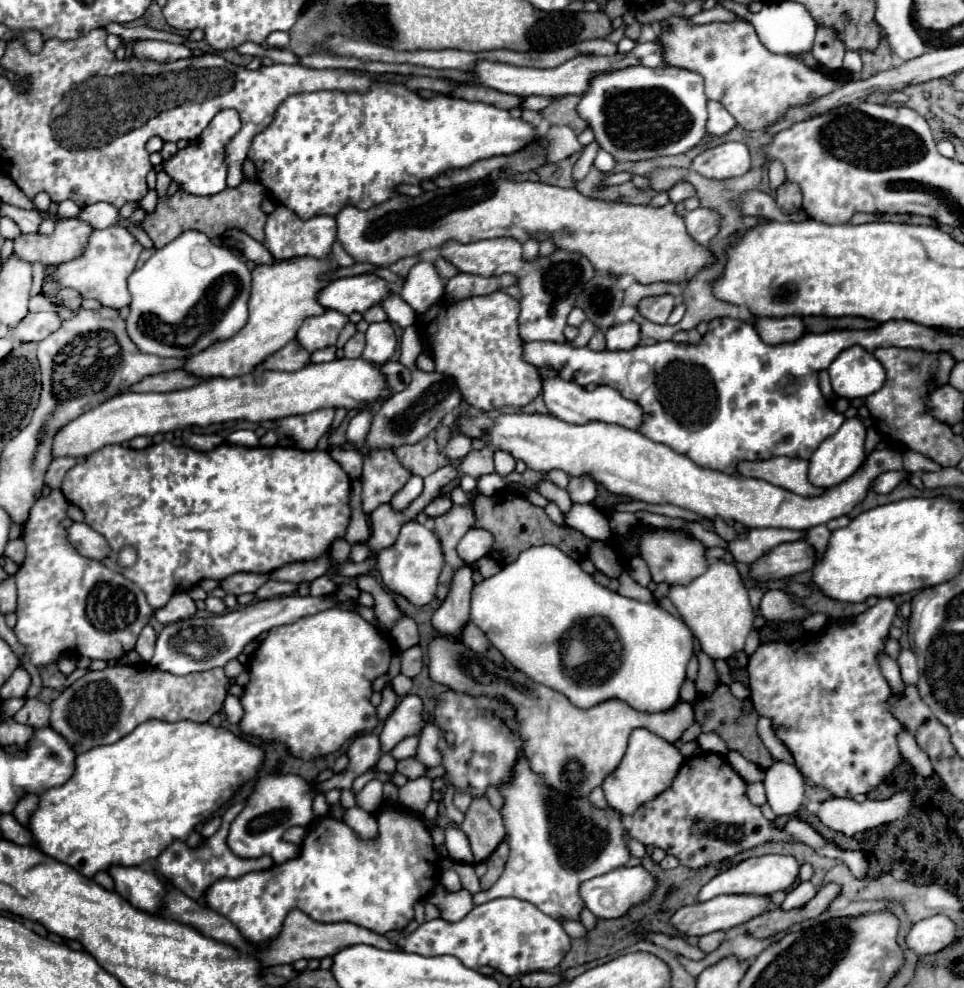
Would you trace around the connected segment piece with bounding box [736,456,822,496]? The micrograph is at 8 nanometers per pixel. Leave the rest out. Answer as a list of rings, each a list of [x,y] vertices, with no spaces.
[[[778,456],[756,462],[740,462],[736,472],[748,478],[760,478],[800,496],[818,496],[822,490],[808,480],[809,461],[800,456]]]

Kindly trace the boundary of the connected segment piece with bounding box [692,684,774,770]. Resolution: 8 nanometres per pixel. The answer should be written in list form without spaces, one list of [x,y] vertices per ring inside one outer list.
[[[720,684],[708,696],[696,698],[692,702],[692,706],[694,706],[694,720],[702,726],[702,732],[716,732],[728,744],[728,750],[738,750],[746,760],[760,766],[760,770],[768,770],[774,764],[772,754],[766,750],[766,746],[762,744],[762,740],[756,732],[756,722],[758,722],[756,710],[752,708],[752,710],[746,712],[742,708],[742,702],[732,696],[732,692],[726,684]]]

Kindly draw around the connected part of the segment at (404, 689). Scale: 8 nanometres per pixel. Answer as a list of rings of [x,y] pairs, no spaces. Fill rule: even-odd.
[[[398,674],[398,676],[392,680],[392,688],[394,688],[394,692],[396,692],[398,696],[406,696],[406,694],[410,692],[410,688],[412,688],[412,680],[410,680],[408,676],[404,676],[404,674]]]

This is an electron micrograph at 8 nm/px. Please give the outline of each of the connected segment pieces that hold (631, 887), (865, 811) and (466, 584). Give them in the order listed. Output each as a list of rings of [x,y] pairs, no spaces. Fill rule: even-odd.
[[[630,866],[630,868],[618,868],[618,870],[612,870],[608,874],[586,880],[580,886],[580,894],[586,902],[586,908],[590,912],[594,912],[598,918],[616,920],[616,918],[626,916],[632,906],[646,902],[652,896],[656,886],[658,886],[658,880],[644,866]]]
[[[900,790],[896,792],[896,796],[880,802],[856,802],[850,798],[834,798],[822,802],[816,816],[828,828],[846,836],[854,836],[856,832],[866,832],[870,828],[878,828],[886,822],[894,822],[900,816],[906,816],[908,808],[912,808],[912,800],[908,800],[908,792]]]
[[[460,568],[452,580],[452,588],[444,604],[434,612],[432,626],[444,636],[460,638],[462,630],[468,624],[470,614],[470,590],[472,590],[472,570]]]

